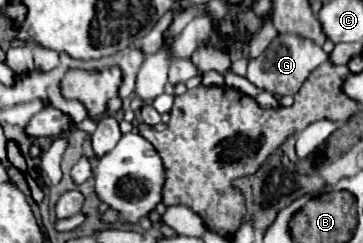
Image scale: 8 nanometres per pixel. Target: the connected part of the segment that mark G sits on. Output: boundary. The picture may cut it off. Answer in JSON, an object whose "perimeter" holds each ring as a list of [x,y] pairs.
{"perimeter":[[[278,35],[268,47],[266,51],[262,51],[258,57],[248,59],[248,73],[246,77],[262,91],[270,91],[276,97],[284,97],[284,95],[294,95],[302,83],[306,81],[306,77],[320,65],[328,61],[328,53],[322,51],[322,47],[318,47],[316,43],[312,43],[310,39],[302,39],[298,35]]]}

